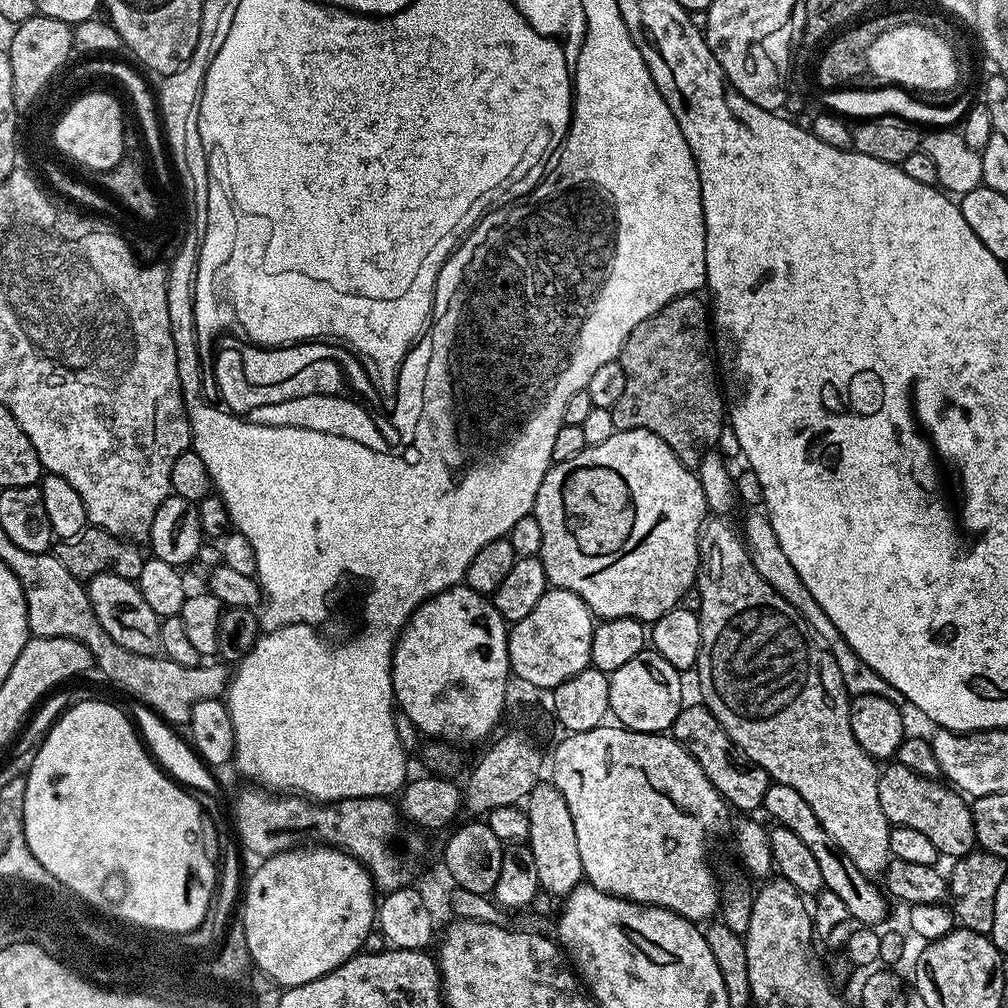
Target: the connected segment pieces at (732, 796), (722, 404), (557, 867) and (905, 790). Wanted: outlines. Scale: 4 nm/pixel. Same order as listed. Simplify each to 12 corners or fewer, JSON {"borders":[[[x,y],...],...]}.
{"borders":[[[703,703],[671,735],[740,814],[763,805],[766,770],[746,758]],[[679,296],[628,336],[617,432],[687,468],[726,432],[710,308]],[[540,782],[526,799],[540,887],[566,897],[584,880],[566,798]],[[889,763],[878,802],[941,857],[977,847],[971,803],[939,779]]]}

